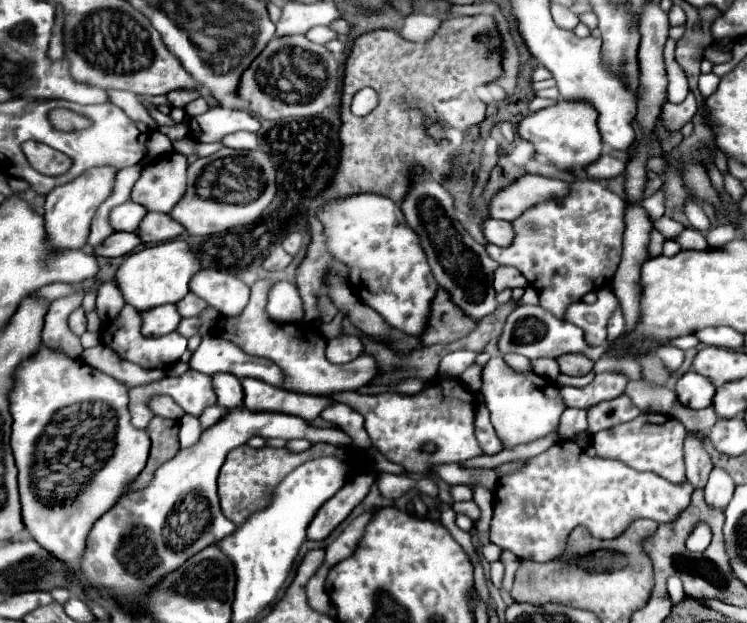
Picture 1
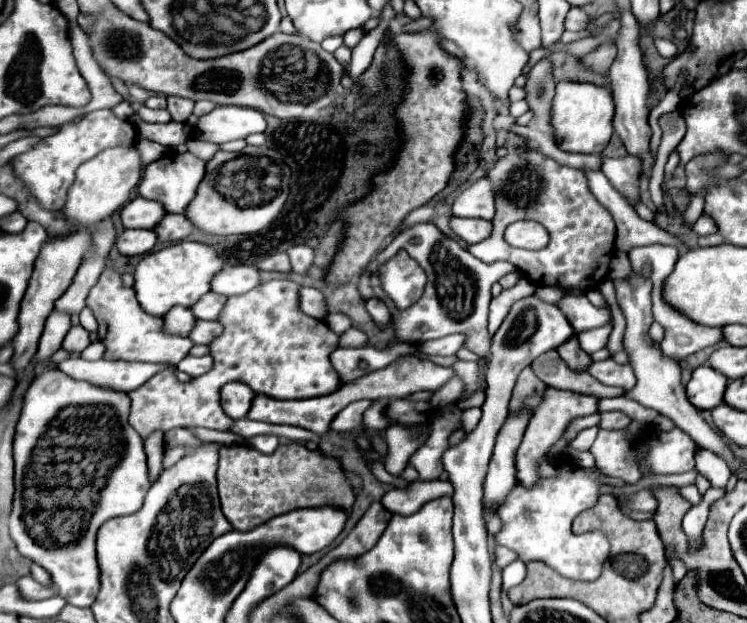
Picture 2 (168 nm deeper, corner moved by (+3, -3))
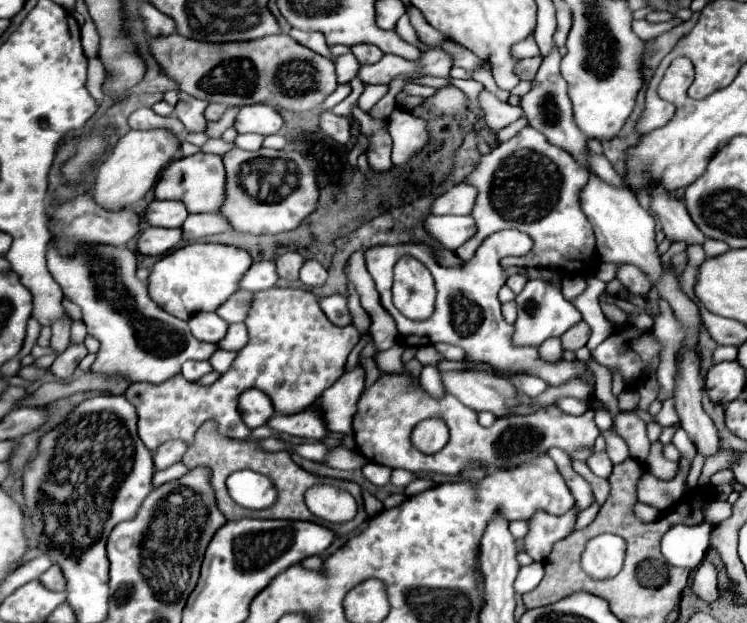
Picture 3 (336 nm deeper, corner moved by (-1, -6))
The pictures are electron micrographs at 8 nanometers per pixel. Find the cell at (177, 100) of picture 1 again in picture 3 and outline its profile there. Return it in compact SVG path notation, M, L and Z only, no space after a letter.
M179 92L179 102L175 106L175 116L185 124L187 132L203 132L205 130L205 110L207 102L197 100L185 92Z

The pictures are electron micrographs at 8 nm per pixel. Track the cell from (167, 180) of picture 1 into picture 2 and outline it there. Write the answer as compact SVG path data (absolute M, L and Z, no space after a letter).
M165 153L161 159L149 163L143 171L143 179L139 183L139 195L145 199L161 201L167 213L183 213L185 207L193 201L197 193L197 185L205 177L205 161L193 153Z

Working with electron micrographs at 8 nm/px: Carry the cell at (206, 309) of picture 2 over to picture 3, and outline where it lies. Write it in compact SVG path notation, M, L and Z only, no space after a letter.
M237 290L225 304L221 304L221 308L215 310L215 314L217 314L219 318L223 318L227 324L243 322L245 316L247 316L251 298L253 298L253 292L239 292L239 290Z

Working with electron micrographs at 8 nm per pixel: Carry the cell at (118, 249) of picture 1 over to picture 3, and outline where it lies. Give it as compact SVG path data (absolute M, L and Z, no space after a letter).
M145 228L139 234L137 250L145 256L161 256L181 242L179 228Z

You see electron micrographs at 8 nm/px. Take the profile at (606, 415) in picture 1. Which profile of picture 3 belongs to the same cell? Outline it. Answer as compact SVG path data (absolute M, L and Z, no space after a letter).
M619 412L615 416L613 430L627 442L631 458L635 458L637 462L645 462L647 460L651 442L647 438L647 430L645 430L645 422L643 420L639 420L631 412Z

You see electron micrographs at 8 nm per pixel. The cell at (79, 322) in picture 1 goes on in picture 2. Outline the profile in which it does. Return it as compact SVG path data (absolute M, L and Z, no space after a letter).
M77 325L77 327L71 327L71 329L69 329L69 333L67 333L65 341L63 341L63 349L69 351L71 355L81 355L81 351L83 351L89 343L91 343L91 341L89 341L89 333L87 333L81 325Z

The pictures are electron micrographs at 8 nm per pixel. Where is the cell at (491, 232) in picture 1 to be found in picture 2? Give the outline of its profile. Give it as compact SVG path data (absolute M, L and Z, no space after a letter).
M451 217L449 227L465 243L479 243L491 235L491 221L485 221L485 219Z

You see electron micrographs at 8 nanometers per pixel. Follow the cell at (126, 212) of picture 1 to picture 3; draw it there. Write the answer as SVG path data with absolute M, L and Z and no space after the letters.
M153 200L147 210L145 210L145 222L149 226L159 226L159 228L179 228L189 212L181 202L171 202L171 200Z

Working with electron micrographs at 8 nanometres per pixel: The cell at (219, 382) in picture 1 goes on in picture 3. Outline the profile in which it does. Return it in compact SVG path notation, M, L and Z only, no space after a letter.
M249 388L247 392L239 394L239 412L249 428L257 428L263 426L265 420L269 420L269 416L275 410L269 396L265 396L265 392Z

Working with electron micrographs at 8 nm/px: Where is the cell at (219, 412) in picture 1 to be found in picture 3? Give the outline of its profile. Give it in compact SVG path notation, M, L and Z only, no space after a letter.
M338 446L328 453L325 463L341 470L355 470L362 469L368 463L368 460L356 451Z

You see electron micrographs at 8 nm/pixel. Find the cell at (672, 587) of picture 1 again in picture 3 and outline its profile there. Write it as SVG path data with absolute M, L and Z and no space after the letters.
M673 524L667 534L663 536L661 554L665 556L667 564L679 566L679 568L697 568L709 548L709 534L713 526L711 524Z

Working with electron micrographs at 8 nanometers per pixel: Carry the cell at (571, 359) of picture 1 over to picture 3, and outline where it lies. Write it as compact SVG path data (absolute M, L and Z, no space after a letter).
M581 320L581 324L575 324L573 328L569 328L569 332L565 332L565 336L561 336L561 344L563 344L563 350L571 350L571 352L577 352L579 348L583 348L589 340L589 326Z

